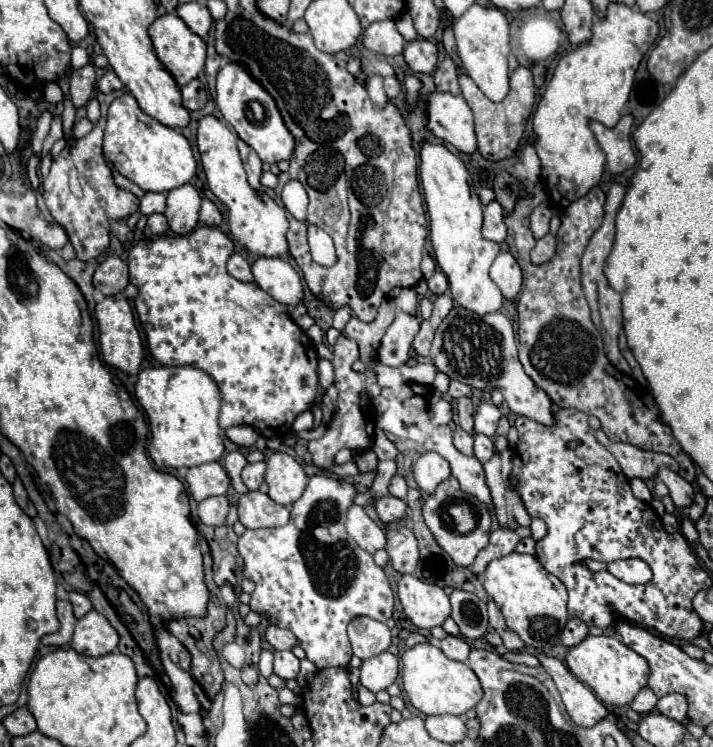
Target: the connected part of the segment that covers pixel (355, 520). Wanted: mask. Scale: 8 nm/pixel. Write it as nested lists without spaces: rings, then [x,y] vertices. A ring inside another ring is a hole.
[[[352,505],[348,509],[346,531],[368,553],[384,549],[384,545],[386,545],[386,533],[384,533],[384,529],[378,523],[374,523],[366,515],[366,511],[362,507],[358,507],[358,505]]]

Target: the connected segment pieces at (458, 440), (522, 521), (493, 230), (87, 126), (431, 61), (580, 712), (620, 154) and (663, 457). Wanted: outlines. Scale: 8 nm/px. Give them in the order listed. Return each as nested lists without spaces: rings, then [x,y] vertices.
[[[456,427],[454,431],[454,447],[464,453],[464,455],[472,455],[472,447],[474,447],[474,437],[466,431],[462,431],[460,427]]]
[[[514,501],[514,503],[510,505],[510,515],[512,515],[512,519],[514,519],[518,525],[522,525],[522,527],[528,527],[528,525],[530,525],[530,517],[528,517],[522,501]]]
[[[490,201],[484,207],[484,227],[482,235],[490,241],[502,243],[506,239],[506,225],[504,225],[504,211],[498,201]]]
[[[82,117],[80,121],[76,121],[74,123],[74,127],[72,127],[72,139],[80,139],[80,137],[84,137],[88,131],[92,129],[92,123],[90,123],[90,119],[86,119],[86,117]]]
[[[416,39],[406,43],[404,47],[404,59],[412,73],[432,73],[438,63],[438,49],[434,43]]]
[[[538,655],[538,659],[554,679],[562,703],[564,707],[568,707],[568,715],[576,725],[594,727],[600,719],[606,719],[610,715],[606,705],[602,705],[602,701],[594,695],[594,691],[582,681],[578,681],[560,659],[546,655]]]
[[[626,115],[620,119],[616,127],[604,127],[598,121],[590,123],[590,129],[596,135],[596,141],[600,143],[602,151],[608,157],[608,169],[610,173],[618,175],[626,169],[632,169],[636,163],[636,153],[632,149],[630,133],[632,133],[632,117]]]
[[[612,443],[608,447],[608,451],[616,457],[616,461],[620,463],[620,467],[628,479],[632,479],[632,477],[654,479],[656,471],[660,471],[660,467],[670,467],[670,469],[678,471],[678,463],[666,453],[644,451],[630,443]]]

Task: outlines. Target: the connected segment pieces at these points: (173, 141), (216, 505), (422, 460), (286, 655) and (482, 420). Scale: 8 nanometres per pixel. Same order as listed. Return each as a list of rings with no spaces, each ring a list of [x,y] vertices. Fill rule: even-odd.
[[[130,93],[114,99],[108,109],[108,123],[104,129],[104,157],[120,175],[136,183],[142,191],[152,193],[164,193],[186,185],[196,173],[196,159],[186,137],[178,129],[164,127],[146,115]]]
[[[224,495],[222,497],[208,497],[198,503],[198,517],[202,519],[204,525],[220,527],[226,521],[228,509],[230,509],[230,503]]]
[[[422,453],[414,463],[414,479],[426,493],[436,491],[436,487],[450,477],[450,465],[438,453]]]
[[[274,651],[274,673],[282,679],[296,679],[300,671],[300,661],[292,651]]]
[[[480,403],[474,415],[474,433],[484,433],[492,437],[496,433],[496,423],[500,419],[500,409],[494,403]]]

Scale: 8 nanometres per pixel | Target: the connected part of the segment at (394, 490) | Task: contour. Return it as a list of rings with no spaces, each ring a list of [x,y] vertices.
[[[394,475],[392,481],[390,481],[390,485],[388,485],[388,491],[390,491],[390,495],[394,495],[394,497],[398,497],[398,499],[406,499],[406,491],[408,491],[408,487],[406,487],[404,477]]]

